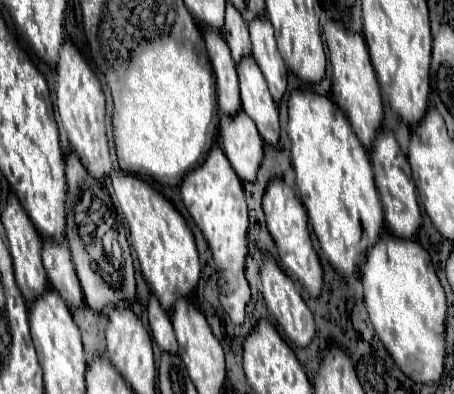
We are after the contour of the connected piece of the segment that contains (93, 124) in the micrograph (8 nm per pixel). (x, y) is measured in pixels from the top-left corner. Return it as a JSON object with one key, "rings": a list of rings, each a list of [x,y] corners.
{"rings":[[[70,39],[64,41],[64,47],[60,51],[60,61],[56,67],[56,95],[58,95],[56,99],[58,113],[72,143],[72,149],[78,153],[82,163],[86,163],[86,169],[90,171],[92,177],[96,179],[106,177],[112,171],[110,147],[106,137],[106,99],[98,77],[92,73],[86,59]]]}

